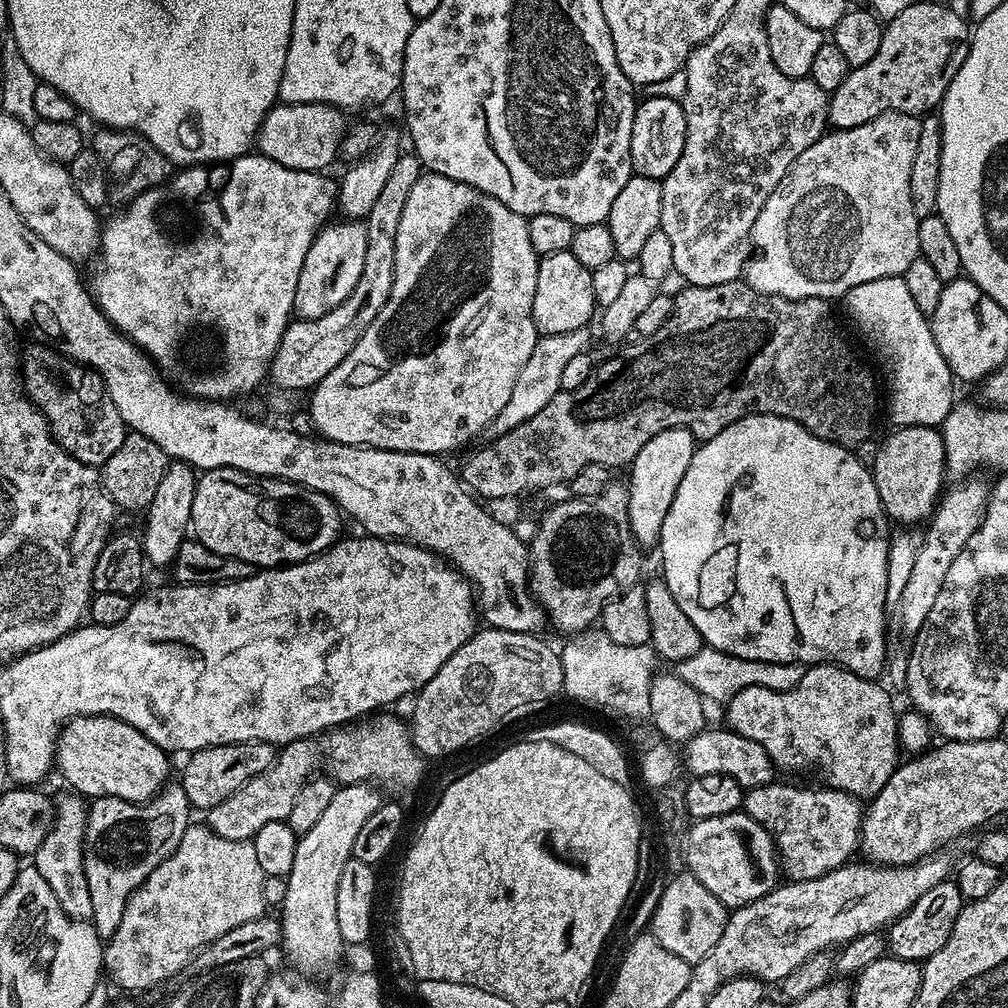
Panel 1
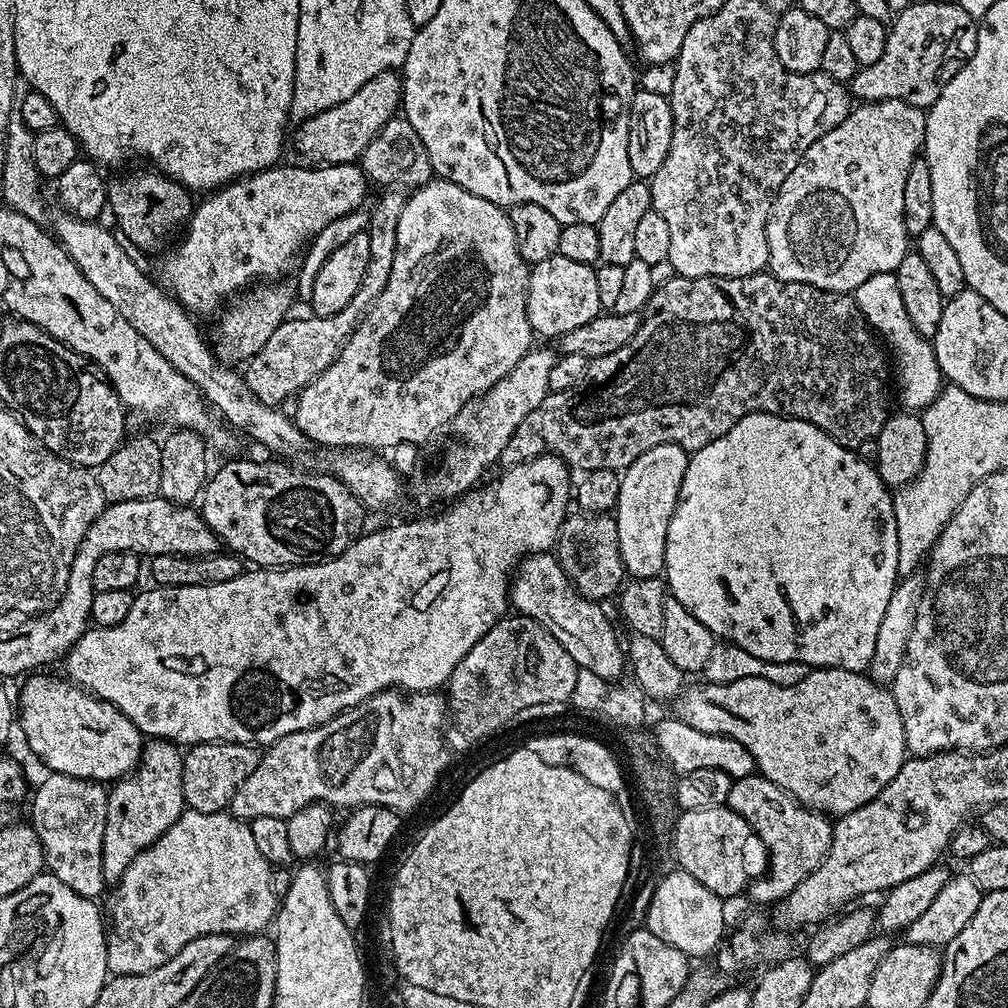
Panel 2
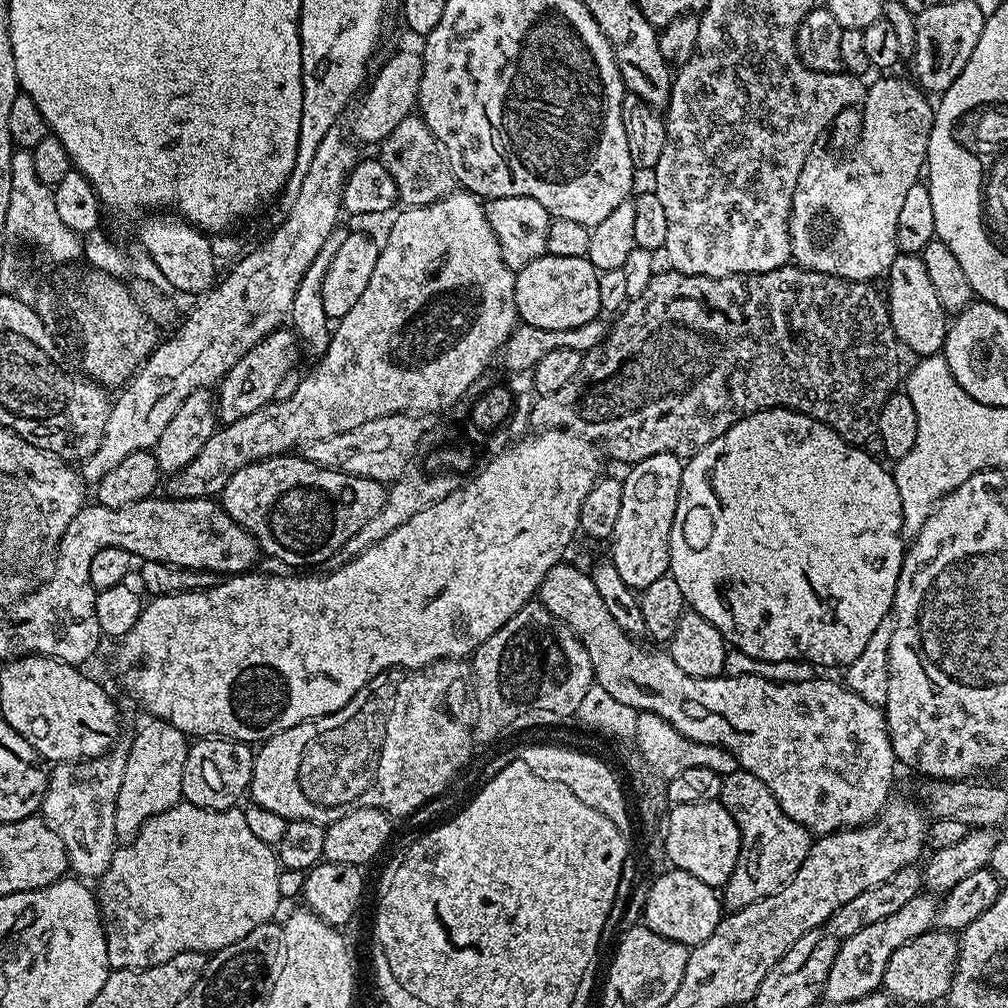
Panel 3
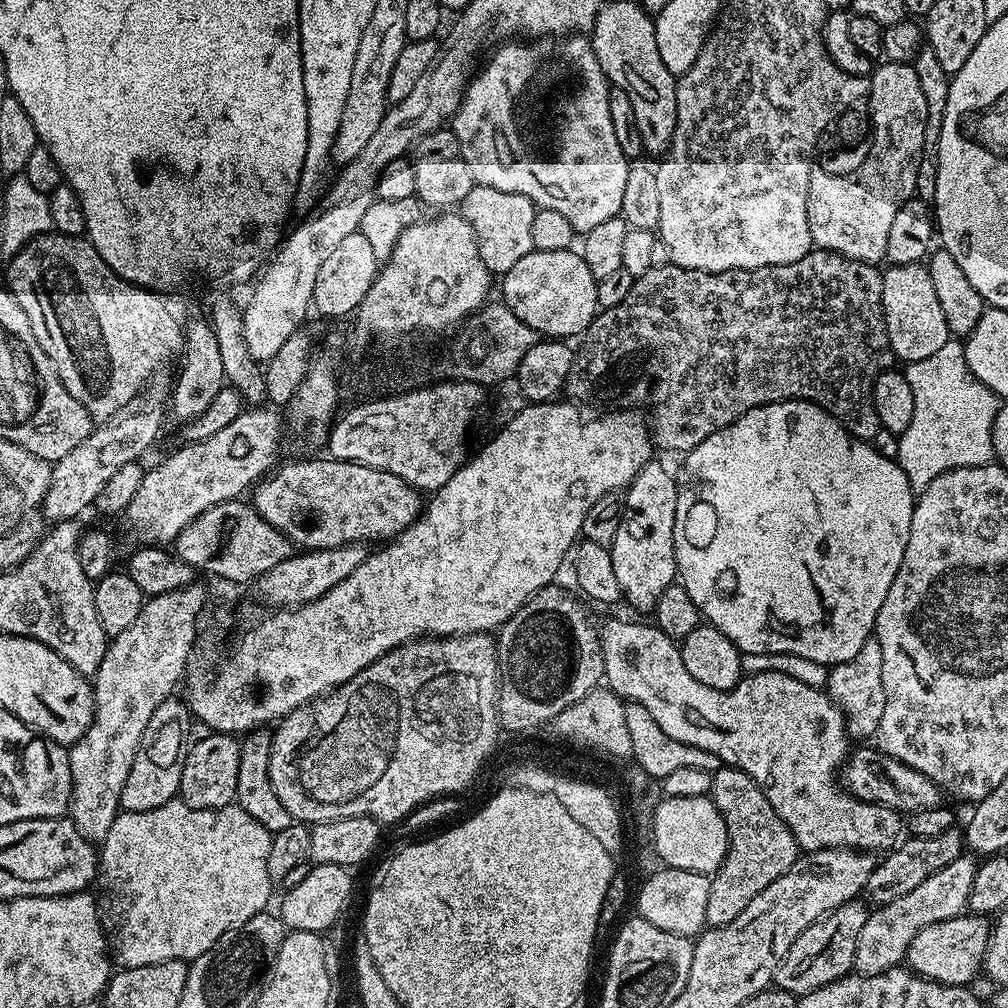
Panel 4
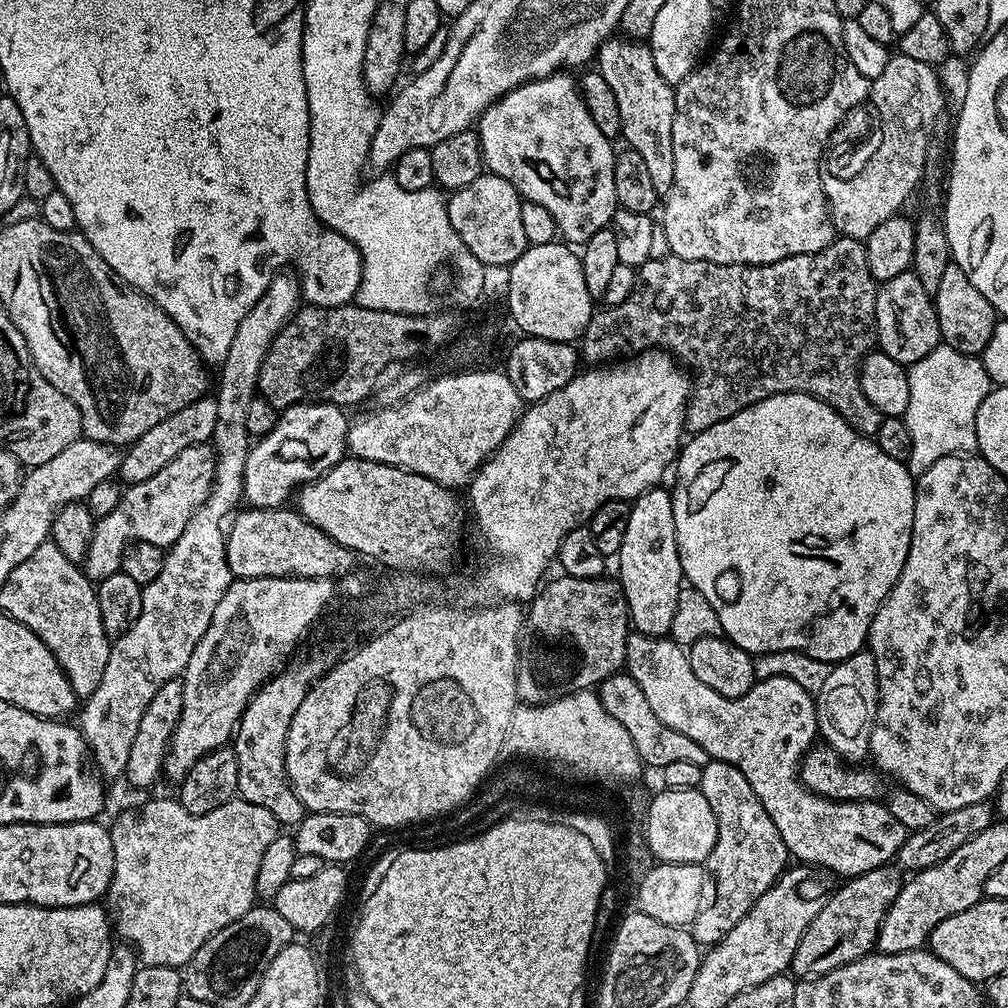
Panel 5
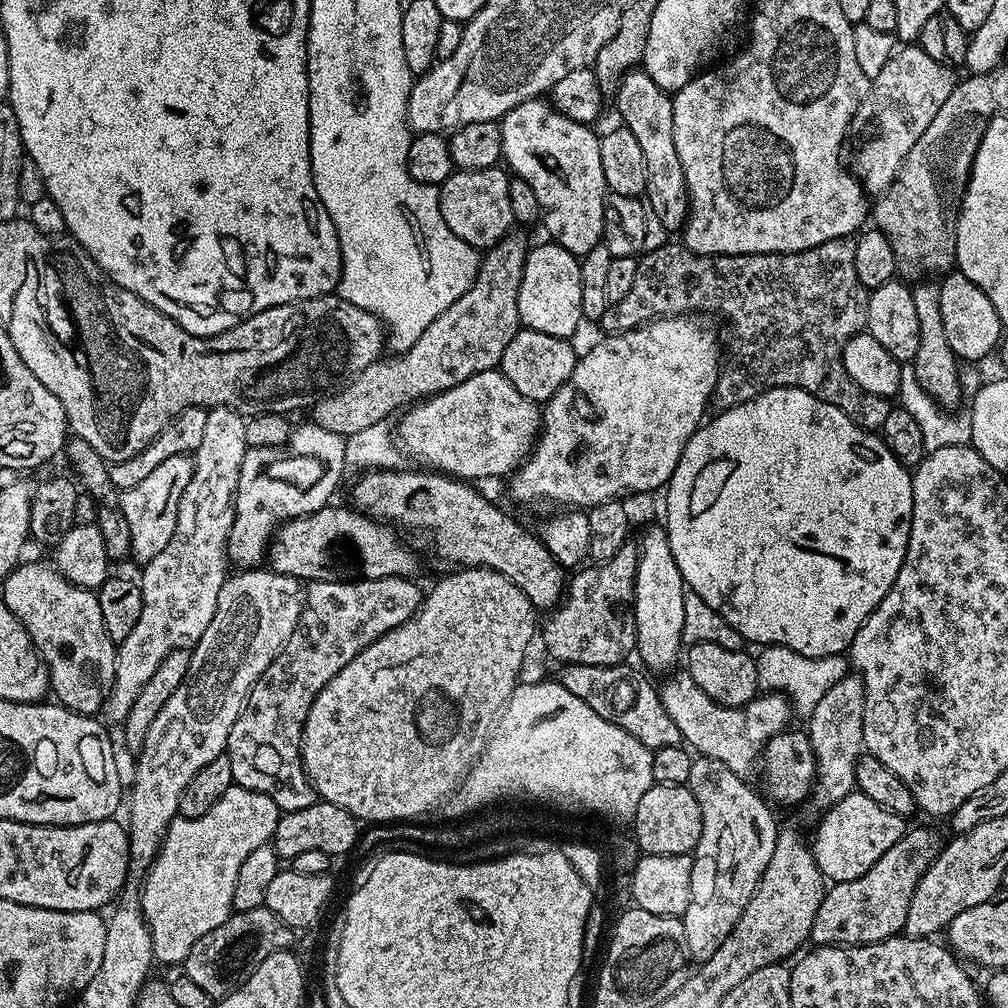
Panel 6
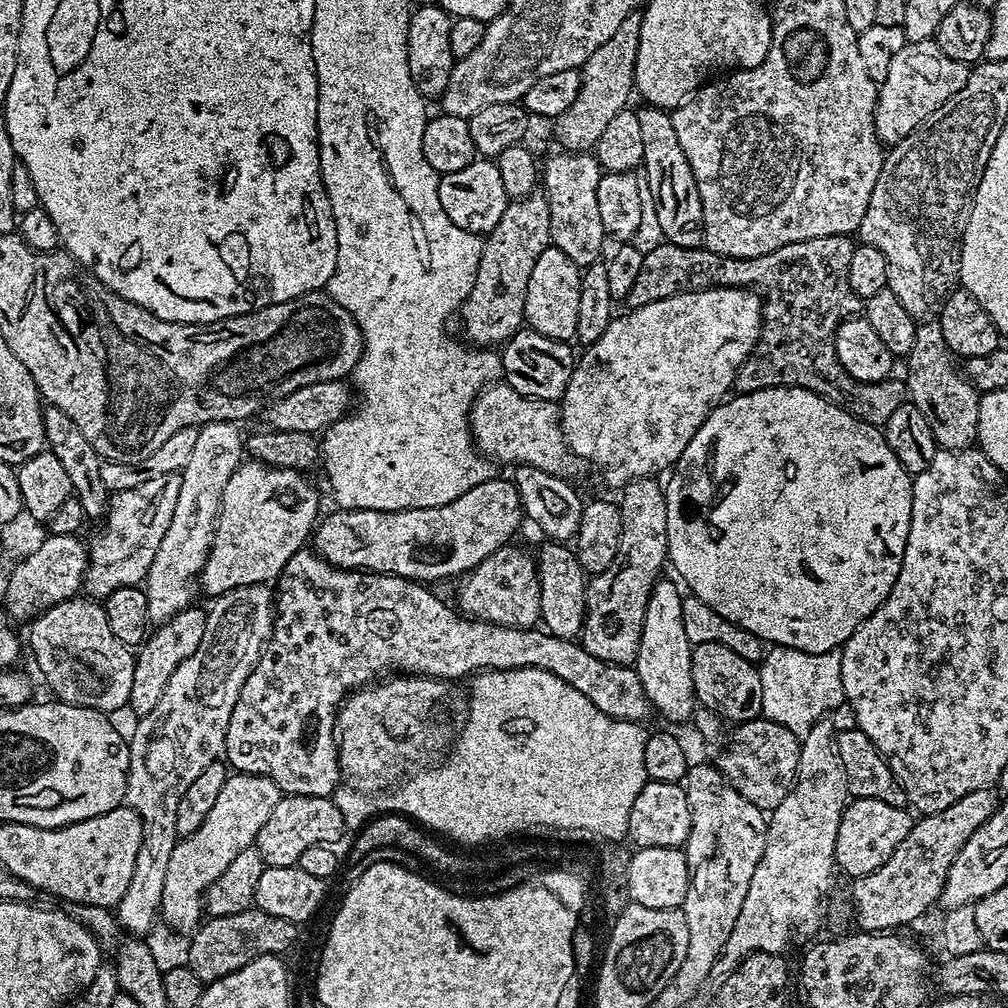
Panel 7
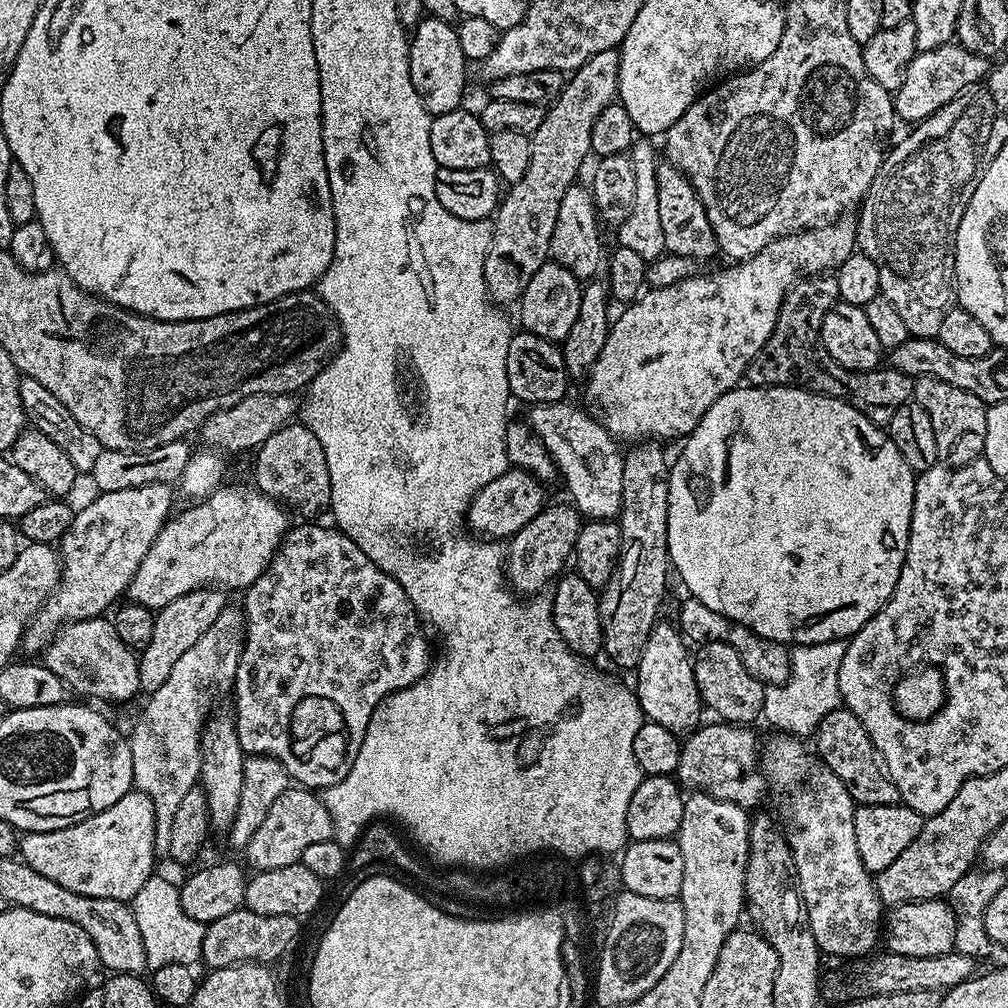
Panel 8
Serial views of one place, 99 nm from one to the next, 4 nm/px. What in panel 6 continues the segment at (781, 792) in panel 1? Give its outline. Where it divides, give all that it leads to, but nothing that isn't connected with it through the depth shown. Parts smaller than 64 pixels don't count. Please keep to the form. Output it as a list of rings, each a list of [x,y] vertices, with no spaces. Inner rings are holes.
[[[697,755],[690,766],[690,778],[686,787],[694,794],[694,798],[698,798],[698,807],[702,810],[702,834],[692,856],[690,906],[686,906],[682,919],[688,954],[696,962],[708,960],[710,954],[714,954],[714,950],[718,950],[718,946],[726,942],[738,918],[742,918],[742,910],[746,902],[750,902],[766,866],[770,866],[770,856],[774,854],[778,825],[768,809],[769,801],[759,791],[756,793],[748,783],[745,777],[734,774],[730,766],[718,762],[718,758]]]

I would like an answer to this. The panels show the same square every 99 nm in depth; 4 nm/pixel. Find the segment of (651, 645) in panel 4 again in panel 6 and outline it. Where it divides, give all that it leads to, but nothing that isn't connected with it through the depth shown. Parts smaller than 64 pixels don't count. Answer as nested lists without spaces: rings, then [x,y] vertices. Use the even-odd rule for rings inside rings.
[[[680,670],[676,674],[677,676],[673,680],[666,681],[664,685],[661,683],[658,691],[662,706],[666,706],[666,714],[670,714],[670,718],[674,718],[674,726],[678,726],[683,743],[699,755],[718,758],[718,762],[730,766],[730,770],[734,774],[745,778],[751,777],[751,772],[755,768],[757,771],[758,765],[761,763],[764,745],[777,736],[779,732],[785,731],[789,727],[788,719],[793,719],[794,713],[787,696],[782,696],[778,692],[765,692],[757,695],[756,699],[749,704],[743,704],[740,708],[727,708],[714,702],[714,698],[710,698],[710,694],[706,694],[706,690],[699,688],[688,677],[687,671]],[[859,794],[842,798],[823,813],[816,833],[810,836],[812,857],[825,881],[841,884],[862,878],[906,831],[905,817],[880,808],[878,802]]]

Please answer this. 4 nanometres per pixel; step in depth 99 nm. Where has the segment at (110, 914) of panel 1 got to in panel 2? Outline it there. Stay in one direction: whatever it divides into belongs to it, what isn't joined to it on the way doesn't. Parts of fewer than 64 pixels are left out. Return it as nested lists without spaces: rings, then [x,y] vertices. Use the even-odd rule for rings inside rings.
[[[149,739],[140,753],[140,762],[131,773],[108,788],[106,824],[102,834],[102,870],[104,879],[115,882],[122,878],[126,866],[142,854],[178,822],[186,810],[182,790],[184,758],[173,741]]]

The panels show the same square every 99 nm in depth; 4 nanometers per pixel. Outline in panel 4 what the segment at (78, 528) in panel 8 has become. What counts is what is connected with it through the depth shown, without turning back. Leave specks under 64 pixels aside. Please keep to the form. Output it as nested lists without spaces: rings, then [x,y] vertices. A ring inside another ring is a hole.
[[[272,406],[242,410],[218,434],[202,442],[185,443],[180,446],[184,448],[170,453],[161,464],[149,467],[130,509],[132,526],[140,541],[150,546],[171,543],[198,514],[210,510],[210,506],[243,497],[277,463],[286,424],[281,413],[279,416],[275,411],[279,412]]]

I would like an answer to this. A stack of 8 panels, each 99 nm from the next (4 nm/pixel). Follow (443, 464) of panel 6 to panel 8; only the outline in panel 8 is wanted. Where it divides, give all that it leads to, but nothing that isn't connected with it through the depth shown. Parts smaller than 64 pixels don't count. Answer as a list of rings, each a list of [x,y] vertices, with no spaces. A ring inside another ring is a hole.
[[[567,399],[556,400],[553,404],[533,404],[526,417],[537,438],[545,444],[550,459],[556,464],[559,479],[564,479],[568,487],[571,503],[579,510],[581,517],[588,520],[616,520],[622,506],[622,470],[625,453],[620,452],[621,445],[613,438],[595,415],[583,412],[576,404],[568,404]]]

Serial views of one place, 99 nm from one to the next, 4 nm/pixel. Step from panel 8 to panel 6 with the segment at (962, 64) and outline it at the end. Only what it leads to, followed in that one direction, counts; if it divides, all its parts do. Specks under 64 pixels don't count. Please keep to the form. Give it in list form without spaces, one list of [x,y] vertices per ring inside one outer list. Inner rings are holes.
[[[900,46],[893,52],[890,62],[870,84],[870,104],[876,107],[876,137],[865,146],[856,160],[856,170],[865,193],[879,194],[892,185],[902,162],[914,144],[934,122],[934,114],[942,110],[942,102],[950,98],[958,83],[953,69],[942,62],[934,62],[926,50],[918,46]]]

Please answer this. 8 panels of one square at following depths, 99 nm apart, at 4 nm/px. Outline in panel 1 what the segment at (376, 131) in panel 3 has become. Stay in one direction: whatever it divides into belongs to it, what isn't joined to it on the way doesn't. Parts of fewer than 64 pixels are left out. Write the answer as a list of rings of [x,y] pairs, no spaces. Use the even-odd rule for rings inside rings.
[[[277,103],[259,128],[257,149],[261,155],[292,170],[325,171],[339,155],[341,138],[348,128],[345,116],[347,115],[341,109],[330,104]]]

